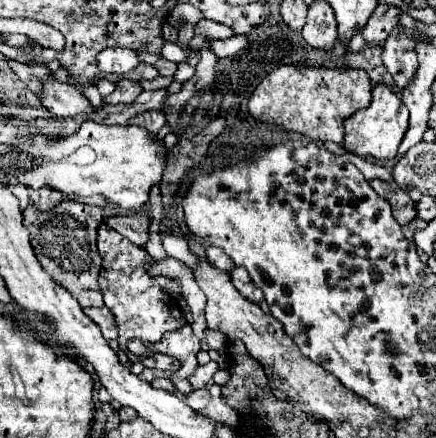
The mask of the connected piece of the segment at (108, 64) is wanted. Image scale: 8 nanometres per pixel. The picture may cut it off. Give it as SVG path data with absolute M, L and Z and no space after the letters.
M108 47L100 51L96 57L96 65L104 73L124 75L134 67L138 67L138 63L140 63L138 55L134 51L122 51L122 47Z

